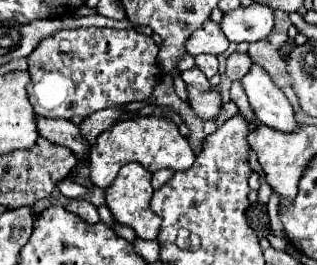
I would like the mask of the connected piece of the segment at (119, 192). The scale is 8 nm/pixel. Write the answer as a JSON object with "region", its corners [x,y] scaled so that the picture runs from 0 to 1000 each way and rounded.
{"region":[[[397,615],[372,645],[360,691],[334,713],[328,751],[334,751],[334,781],[347,789],[347,804],[353,804],[366,842],[416,857],[435,902],[492,902],[498,894],[505,826],[498,826],[498,811],[486,811],[473,796],[473,743],[479,743],[479,728],[486,728],[486,713],[473,698],[473,645],[448,638],[442,615]]]}

